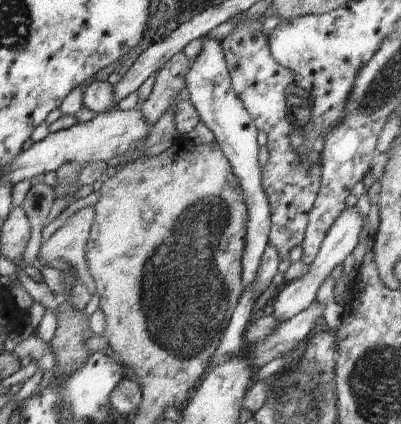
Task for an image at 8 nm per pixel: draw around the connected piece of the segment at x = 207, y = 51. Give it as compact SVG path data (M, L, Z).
M203 37L203 48L191 63L189 72L185 75L186 97L198 112L199 118L215 135L217 144L225 153L239 186L241 187L245 206L248 212L248 223L245 236L244 255L242 256L242 279L246 287L254 283L257 269L261 264L262 254L268 247L268 234L271 228L271 207L262 183L262 167L257 161L258 128L253 117L247 112L232 87L231 75L224 57L224 48L220 40Z

